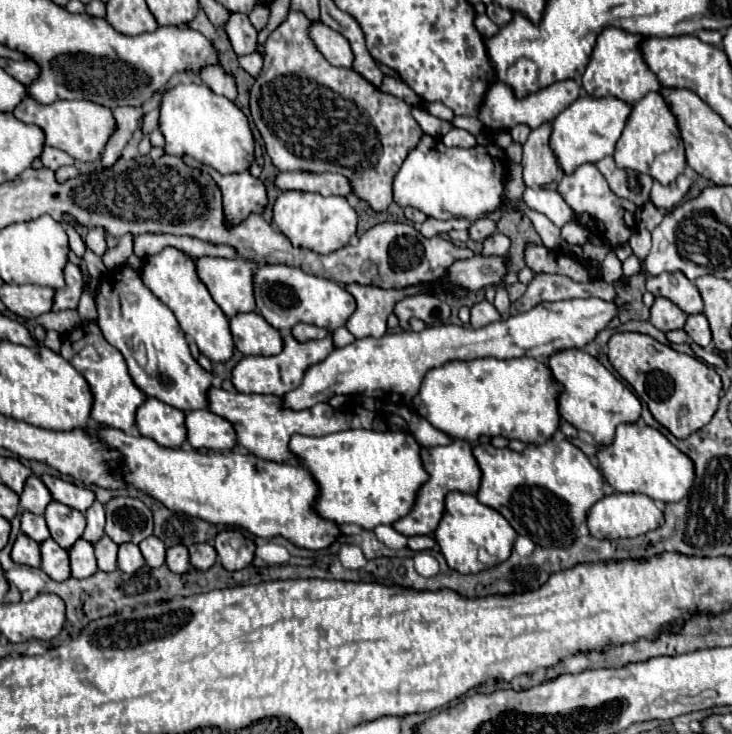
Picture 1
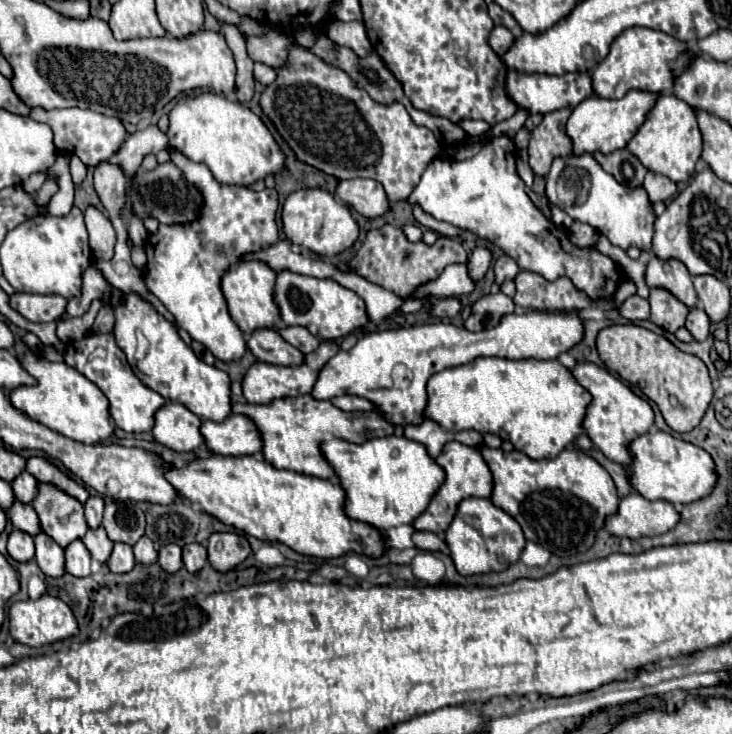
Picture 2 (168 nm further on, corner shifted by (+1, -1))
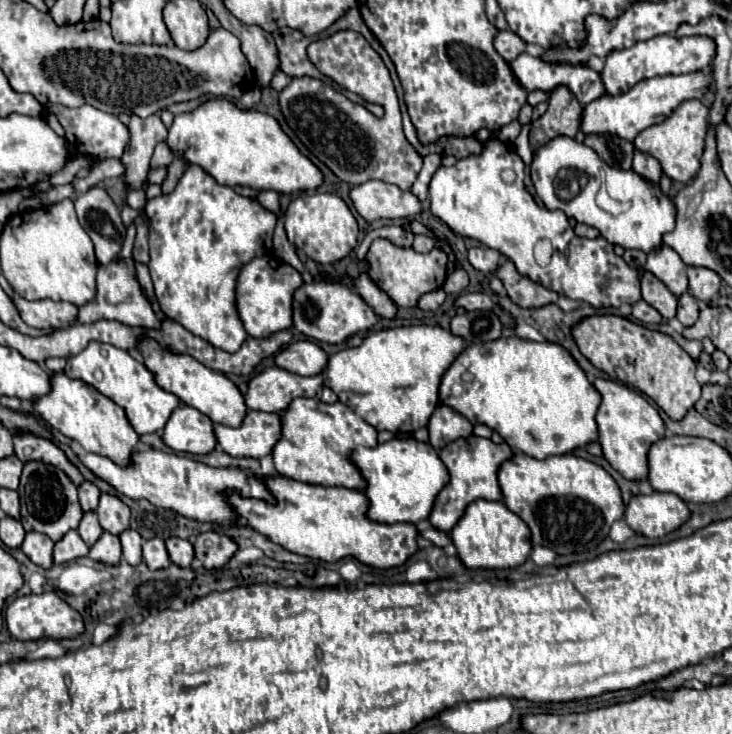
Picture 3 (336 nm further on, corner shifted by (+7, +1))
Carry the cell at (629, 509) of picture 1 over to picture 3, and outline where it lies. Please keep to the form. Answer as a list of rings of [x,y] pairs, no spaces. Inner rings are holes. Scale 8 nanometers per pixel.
[[[654,492],[650,496],[632,496],[624,520],[626,524],[646,538],[660,538],[676,528],[680,528],[690,516],[686,502],[674,494]]]

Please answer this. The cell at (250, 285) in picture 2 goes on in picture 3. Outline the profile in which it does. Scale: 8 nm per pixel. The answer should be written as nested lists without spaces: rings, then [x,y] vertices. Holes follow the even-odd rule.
[[[260,256],[242,266],[236,278],[236,308],[248,336],[266,338],[282,328],[292,328],[290,296],[302,282],[304,278],[300,276],[300,272],[278,258]]]

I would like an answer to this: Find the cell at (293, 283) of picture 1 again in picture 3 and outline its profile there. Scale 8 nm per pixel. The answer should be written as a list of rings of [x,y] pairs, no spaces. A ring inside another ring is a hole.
[[[308,280],[300,288],[296,288],[292,296],[292,314],[294,314],[294,328],[298,332],[328,344],[340,344],[358,332],[366,332],[378,320],[374,310],[354,290],[350,290],[344,284],[328,280],[322,282]]]

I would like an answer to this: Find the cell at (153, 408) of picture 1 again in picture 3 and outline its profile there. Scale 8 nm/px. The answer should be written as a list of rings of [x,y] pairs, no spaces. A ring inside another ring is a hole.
[[[180,404],[162,428],[162,440],[176,452],[188,454],[208,454],[214,450],[214,424],[208,416]]]

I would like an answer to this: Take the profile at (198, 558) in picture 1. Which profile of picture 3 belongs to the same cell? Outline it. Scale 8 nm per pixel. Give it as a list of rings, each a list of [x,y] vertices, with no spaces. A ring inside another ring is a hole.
[[[170,538],[170,540],[166,540],[166,548],[170,554],[170,560],[180,568],[188,568],[190,562],[194,560],[194,548],[188,540]]]

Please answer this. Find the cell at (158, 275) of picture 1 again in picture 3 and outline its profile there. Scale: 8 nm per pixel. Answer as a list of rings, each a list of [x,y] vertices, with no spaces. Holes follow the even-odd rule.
[[[190,164],[178,180],[174,192],[152,198],[146,202],[148,230],[150,230],[150,276],[154,282],[154,294],[160,310],[174,322],[182,324],[194,336],[210,342],[212,346],[236,352],[246,340],[238,312],[234,312],[234,276],[238,276],[242,264],[256,256],[272,252],[272,234],[276,226],[276,214],[266,210],[258,200],[236,194],[230,186],[220,186],[206,170]]]

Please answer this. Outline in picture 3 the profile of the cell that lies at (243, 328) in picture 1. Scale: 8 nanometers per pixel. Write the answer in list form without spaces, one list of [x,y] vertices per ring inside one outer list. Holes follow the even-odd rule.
[[[302,340],[302,342],[292,342],[286,348],[282,348],[276,354],[274,362],[276,362],[276,366],[280,366],[288,372],[294,372],[300,376],[314,376],[324,370],[326,354],[314,342]]]

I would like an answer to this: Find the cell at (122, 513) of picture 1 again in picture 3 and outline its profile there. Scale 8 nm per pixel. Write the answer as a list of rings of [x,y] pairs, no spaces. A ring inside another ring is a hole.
[[[102,494],[96,514],[100,518],[100,526],[110,534],[118,536],[130,528],[130,508],[116,496]]]

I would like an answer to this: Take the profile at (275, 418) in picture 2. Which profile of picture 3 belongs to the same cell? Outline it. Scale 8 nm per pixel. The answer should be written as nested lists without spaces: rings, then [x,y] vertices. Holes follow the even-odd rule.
[[[294,398],[280,414],[280,438],[272,448],[272,458],[278,474],[320,486],[344,486],[362,490],[362,476],[350,464],[354,446],[374,446],[376,428],[360,418],[352,408],[342,402],[326,404],[318,398]]]

